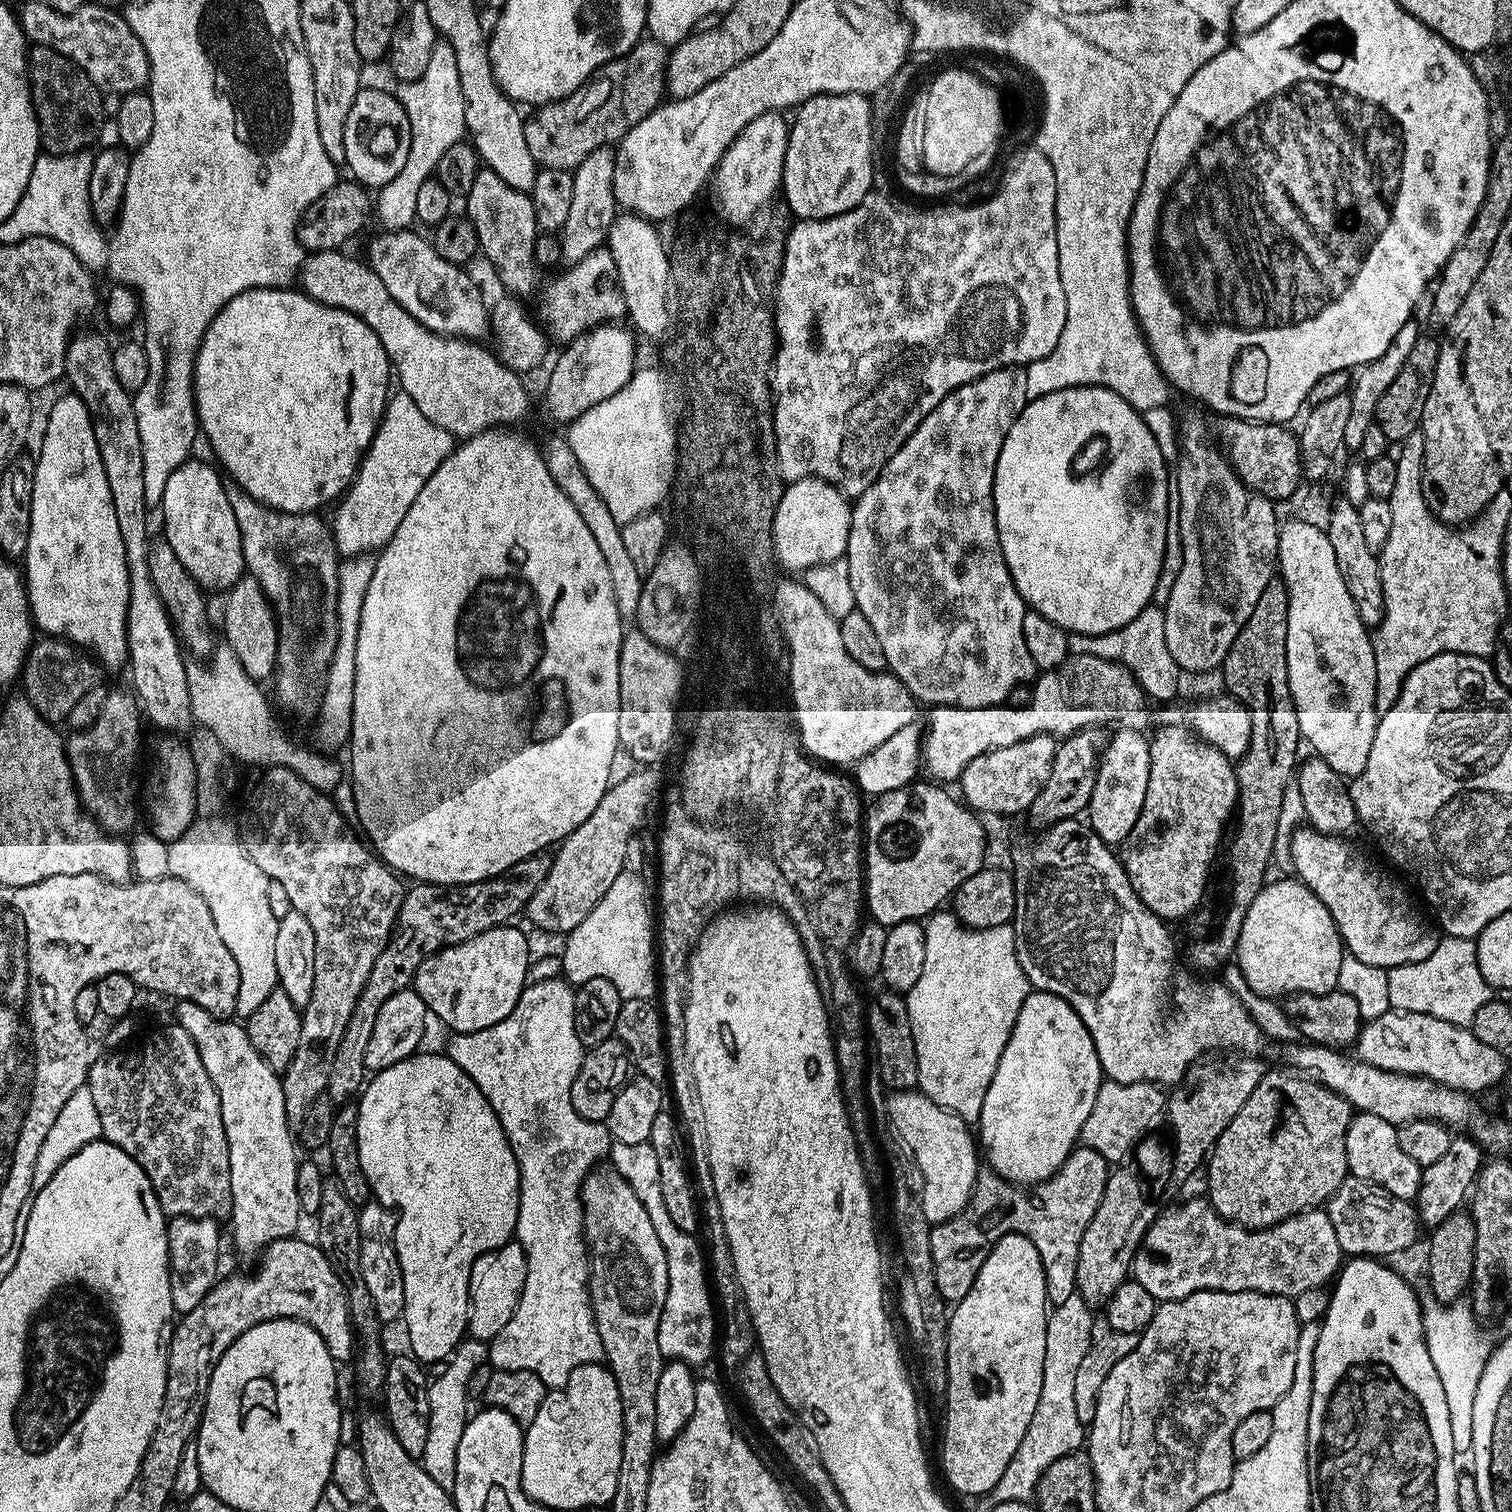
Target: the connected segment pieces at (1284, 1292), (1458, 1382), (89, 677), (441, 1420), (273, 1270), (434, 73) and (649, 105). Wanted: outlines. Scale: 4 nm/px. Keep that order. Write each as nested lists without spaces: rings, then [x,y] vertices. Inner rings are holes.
[[[1204,1198],[1186,1200],[1177,1205],[1169,1212],[1168,1209],[1161,1211],[1149,1226],[1140,1251],[1136,1253],[1136,1260],[1132,1263],[1131,1275],[1142,1286],[1146,1286],[1146,1290],[1150,1290],[1157,1302],[1181,1300],[1195,1292],[1261,1292],[1295,1298],[1311,1288],[1325,1287],[1342,1267],[1338,1234],[1334,1234],[1327,1211],[1299,1212],[1272,1228],[1253,1230],[1222,1219]]]
[[[1428,1298],[1423,1301],[1422,1311],[1424,1341],[1430,1350],[1434,1370],[1438,1370],[1438,1378],[1442,1378],[1442,1390],[1446,1390],[1446,1406],[1450,1409],[1450,1434],[1454,1434],[1457,1457],[1464,1458],[1468,1447],[1474,1443],[1474,1394],[1478,1394],[1478,1382],[1490,1355],[1490,1344],[1488,1348],[1487,1338],[1480,1333],[1481,1321],[1472,1313],[1471,1303],[1441,1304],[1435,1298]]]
[[[40,638],[28,649],[28,659],[22,669],[23,695],[28,697],[34,710],[49,722],[67,721],[71,710],[91,687],[101,679],[102,668],[85,649],[59,638]]]
[[[465,1338],[461,1340],[452,1353],[444,1368],[435,1377],[431,1377],[428,1386],[428,1401],[430,1402],[430,1430],[426,1434],[426,1450],[422,1457],[424,1469],[437,1478],[451,1478],[456,1475],[456,1451],[462,1438],[462,1430],[470,1419],[468,1403],[468,1383],[470,1374],[478,1370],[488,1359],[488,1344],[482,1340]]]
[[[287,1236],[268,1244],[261,1253],[260,1264],[254,1272],[219,1279],[206,1298],[194,1310],[183,1313],[183,1316],[177,1321],[177,1325],[184,1328],[184,1324],[188,1324],[188,1320],[196,1320],[196,1312],[204,1312],[204,1328],[208,1328],[208,1336],[216,1336],[218,1340],[216,1340],[216,1352],[208,1352],[208,1356],[212,1356],[212,1360],[208,1360],[208,1368],[204,1368],[204,1364],[196,1364],[196,1376],[192,1376],[192,1360],[188,1360],[188,1364],[184,1364],[184,1360],[176,1360],[176,1356],[200,1356],[200,1352],[184,1352],[184,1348],[176,1348],[176,1342],[173,1339],[169,1344],[166,1390],[156,1428],[172,1428],[172,1432],[176,1432],[176,1428],[180,1428],[180,1444],[176,1444],[176,1452],[172,1452],[172,1444],[168,1444],[168,1452],[164,1452],[164,1460],[168,1460],[168,1456],[176,1456],[176,1464],[172,1464],[172,1468],[168,1468],[168,1472],[172,1472],[173,1480],[177,1478],[178,1465],[184,1449],[189,1447],[193,1441],[193,1437],[188,1432],[195,1436],[200,1420],[180,1420],[180,1424],[176,1424],[176,1420],[172,1420],[172,1424],[168,1424],[168,1412],[180,1412],[180,1416],[201,1418],[213,1367],[230,1345],[246,1330],[252,1329],[253,1326],[261,1324],[263,1321],[301,1320],[319,1333],[332,1359],[337,1363],[343,1364],[346,1361],[349,1363],[353,1359],[356,1339],[344,1284],[330,1266],[328,1256],[319,1245],[301,1238],[300,1236]],[[176,1396],[180,1396],[180,1400],[184,1400],[184,1404],[180,1404],[180,1400],[176,1400]],[[188,1408],[192,1408],[192,1412],[188,1412]],[[184,1428],[188,1428],[188,1432],[184,1432]]]
[[[444,38],[437,39],[434,50],[430,50],[430,63],[422,78],[397,83],[394,95],[410,118],[410,154],[406,163],[386,186],[378,189],[374,196],[374,212],[380,215],[380,228],[390,232],[403,232],[413,227],[416,220],[418,189],[437,171],[439,159],[450,146],[463,141],[466,136],[462,88],[458,82],[457,59],[454,47]]]
[[[651,38],[641,39],[624,56],[617,60],[611,60],[603,64],[591,80],[586,81],[578,90],[561,100],[555,100],[553,104],[542,104],[535,109],[536,112],[524,121],[526,143],[530,148],[530,154],[535,158],[537,165],[544,170],[574,170],[595,149],[615,145],[624,139],[624,135],[646,114],[650,114],[655,108],[660,107],[666,96],[666,70],[668,69],[669,49],[657,40]]]

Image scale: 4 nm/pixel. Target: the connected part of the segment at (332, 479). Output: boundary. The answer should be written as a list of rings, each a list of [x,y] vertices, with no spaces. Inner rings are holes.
[[[250,286],[242,294],[227,300],[223,310],[210,322],[200,343],[200,349],[196,352],[192,394],[196,397],[196,419],[203,435],[204,432],[208,435],[209,446],[216,451],[216,456],[220,459],[219,467],[224,467],[232,475],[229,477],[247,496],[276,508],[279,512],[315,513],[320,510],[316,508],[322,507],[323,504],[331,505],[356,478],[356,470],[376,436],[380,417],[384,415],[384,405],[388,402],[390,361],[378,334],[374,334],[374,330],[370,330],[370,326],[366,326],[362,318],[340,308],[326,306],[299,291],[291,292],[290,289],[288,286]]]

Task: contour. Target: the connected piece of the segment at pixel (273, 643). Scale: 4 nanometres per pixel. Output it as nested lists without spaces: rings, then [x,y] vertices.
[[[244,574],[235,586],[226,593],[228,601],[224,604],[224,637],[238,654],[238,662],[242,662],[242,670],[250,674],[257,682],[271,677],[276,670],[276,654],[278,652],[278,630],[276,629],[276,614],[272,611],[266,594],[260,589],[260,584],[253,576]]]

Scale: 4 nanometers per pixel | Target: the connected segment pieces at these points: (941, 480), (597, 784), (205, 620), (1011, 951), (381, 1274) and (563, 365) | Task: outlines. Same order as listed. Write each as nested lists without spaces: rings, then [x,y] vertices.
[[[1020,366],[999,368],[990,374],[979,376],[977,380],[972,380],[961,388],[955,388],[950,395],[942,398],[942,402],[938,402],[934,410],[930,410],[930,414],[926,414],[914,434],[910,434],[908,441],[893,454],[890,462],[886,462],[880,477],[854,500],[846,559],[856,610],[864,614],[870,625],[874,626],[891,675],[897,676],[917,701],[925,700],[928,706],[949,704],[955,708],[963,708],[966,704],[972,704],[972,696],[980,696],[980,684],[1013,684],[1015,688],[1019,688],[1027,685],[1038,672],[1034,666],[1034,658],[1030,658],[1030,650],[1026,650],[1026,638],[1022,638],[1022,618],[1026,605],[1008,573],[994,506],[994,474],[998,466],[998,454],[1002,450],[1002,442],[1006,442],[1006,434],[1010,434],[1010,426],[1014,426],[1028,401],[1026,371]]]
[[[508,426],[488,428],[476,436],[467,437],[463,442],[453,447],[452,453],[430,474],[430,482],[418,490],[418,498],[414,498],[414,506],[406,510],[406,518],[402,518],[402,526],[394,530],[390,542],[379,549],[376,556],[374,578],[370,578],[370,590],[366,590],[366,602],[362,602],[362,618],[358,622],[358,646],[354,650],[354,710],[352,711],[352,734],[350,749],[352,748],[352,768],[350,764],[350,780],[352,776],[352,796],[356,799],[356,816],[360,819],[359,827],[364,827],[363,835],[370,841],[377,856],[392,869],[393,872],[409,881],[421,884],[473,884],[494,878],[510,866],[522,862],[531,856],[539,856],[545,850],[559,845],[590,814],[594,814],[594,806],[602,802],[607,794],[612,780],[609,777],[610,762],[620,748],[618,738],[618,714],[620,713],[620,691],[618,690],[618,658],[622,638],[626,631],[618,614],[618,602],[614,602],[614,590],[610,586],[610,570],[606,570],[606,558],[602,558],[602,550],[598,550],[598,542],[594,542],[594,534],[582,522],[582,514],[574,510],[574,502],[558,490],[554,478],[550,478],[550,470],[546,470],[544,453],[536,448],[523,436]]]
[[[154,538],[149,541],[147,552],[147,565],[150,568],[151,580],[159,594],[164,608],[172,617],[173,627],[177,637],[185,649],[196,658],[209,657],[215,651],[216,641],[210,630],[210,620],[206,614],[206,602],[203,589],[194,581],[189,572],[182,566],[170,544],[163,538]]]
[[[940,910],[940,956],[928,956],[928,972],[921,972],[924,980],[918,978],[914,984],[916,992],[909,990],[906,993],[910,1026],[916,1024],[916,1035],[920,1036],[920,1052],[918,1058],[918,1074],[924,1072],[924,1082],[918,1086],[919,1091],[928,1096],[938,1106],[962,1118],[965,1124],[972,1126],[979,1121],[982,1114],[982,1102],[986,1102],[986,1090],[990,1090],[990,1082],[998,1070],[998,1062],[1002,1058],[1002,1050],[1006,1050],[1006,1042],[1014,1030],[1014,1022],[1018,1018],[1018,1010],[1022,1010],[1022,1002],[1027,998],[1030,985],[1022,966],[1016,957],[1016,936],[1009,925],[1003,924],[997,928],[968,928],[956,917],[951,910]]]
[[[369,1202],[358,1212],[362,1282],[366,1282],[366,1290],[370,1290],[370,1298],[374,1301],[374,1310],[384,1326],[395,1320],[397,1323],[403,1317],[406,1302],[406,1286],[402,1286],[402,1266],[396,1253],[396,1218],[393,1209],[379,1202]]]
[[[609,322],[584,332],[577,340],[571,341],[565,347],[568,349],[557,358],[548,376],[548,389],[544,392],[544,404],[554,419],[563,422],[577,420],[583,412],[590,410],[590,406],[598,406],[598,402],[618,394],[618,390],[626,386],[638,364],[637,337],[622,325]]]

